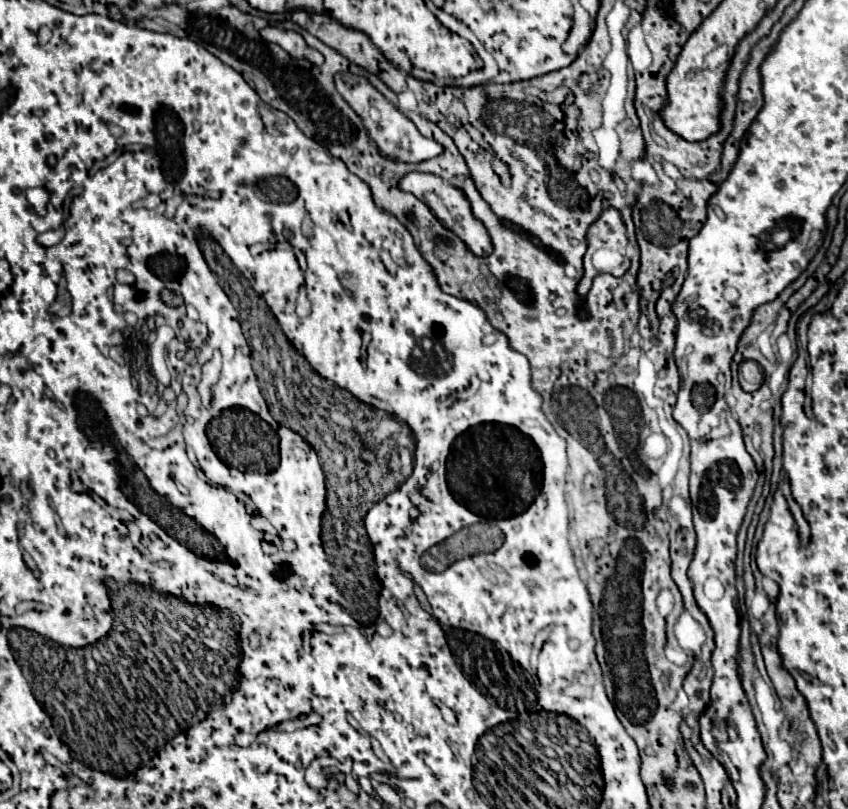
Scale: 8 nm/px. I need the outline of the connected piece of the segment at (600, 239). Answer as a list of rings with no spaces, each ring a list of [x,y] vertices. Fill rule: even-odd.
[[[608,208],[604,210],[604,214],[600,216],[598,222],[594,222],[588,230],[588,250],[584,254],[584,276],[580,280],[578,286],[578,294],[582,298],[582,294],[588,290],[590,286],[590,278],[594,278],[600,272],[610,272],[614,276],[624,276],[630,268],[630,258],[626,258],[622,252],[616,250],[626,250],[628,246],[628,236],[626,236],[626,224],[622,220],[622,214],[616,208]]]

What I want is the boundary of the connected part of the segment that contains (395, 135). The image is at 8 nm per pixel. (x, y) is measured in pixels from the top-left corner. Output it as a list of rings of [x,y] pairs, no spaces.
[[[340,72],[340,74],[334,76],[334,80],[336,80],[336,86],[338,86],[338,92],[356,110],[356,114],[362,116],[366,128],[370,130],[370,138],[374,138],[374,142],[378,144],[382,154],[386,154],[388,158],[402,158],[402,162],[422,162],[422,160],[436,158],[444,152],[442,144],[438,144],[438,142],[436,142],[436,152],[434,152],[434,142],[424,138],[416,130],[414,122],[410,118],[406,118],[390,100],[386,100],[386,96],[380,94],[378,88],[374,88],[368,78]]]

